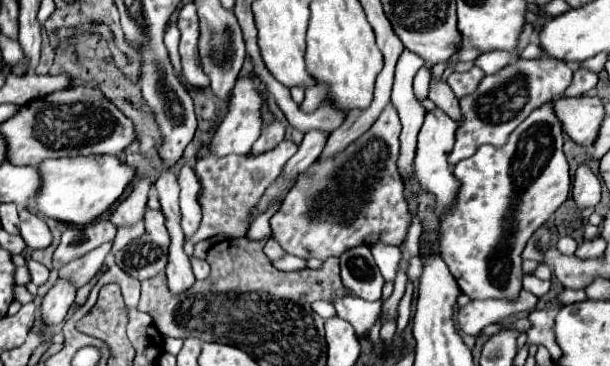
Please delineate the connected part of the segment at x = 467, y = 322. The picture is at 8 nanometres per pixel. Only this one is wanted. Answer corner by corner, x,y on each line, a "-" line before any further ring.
522,291
518,301
502,301
502,299
484,299
484,301
470,301
468,305
458,309
458,329
466,335
478,335
486,325
498,323
514,313
532,311
538,303
538,297
530,291

